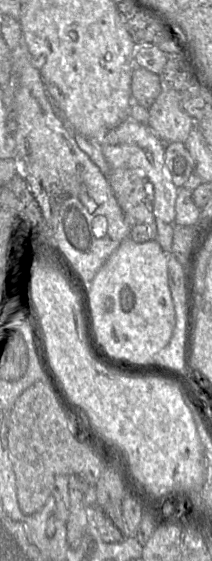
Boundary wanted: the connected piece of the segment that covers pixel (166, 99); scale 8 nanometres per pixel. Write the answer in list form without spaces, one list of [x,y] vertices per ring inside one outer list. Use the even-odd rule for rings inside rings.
[[[162,81],[161,88],[162,91],[148,109],[148,126],[164,143],[185,143],[191,130],[196,126],[196,122],[181,108],[179,91],[176,91],[171,87],[165,87]]]

